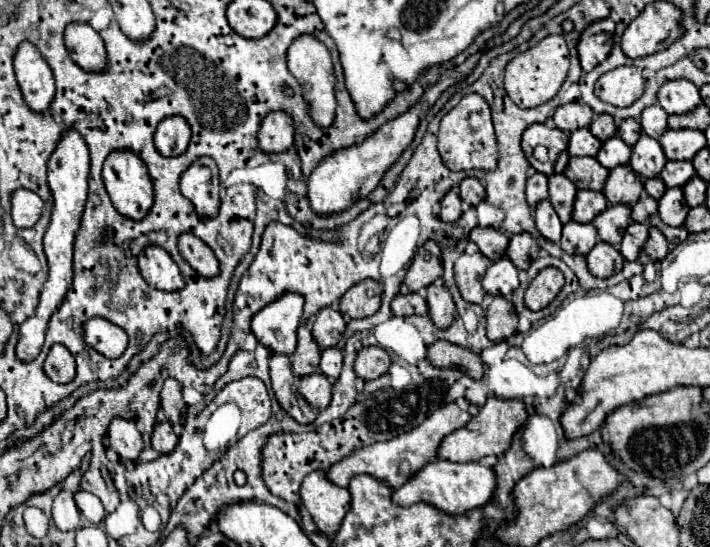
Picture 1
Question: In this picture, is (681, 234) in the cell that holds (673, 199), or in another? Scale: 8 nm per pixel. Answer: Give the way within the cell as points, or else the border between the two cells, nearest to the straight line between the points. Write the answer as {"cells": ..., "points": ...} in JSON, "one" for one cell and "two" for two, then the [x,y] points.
{"cells":"two","points":[[658,212],[659,217],[661,218],[661,221],[663,221],[663,223],[666,223],[671,227],[683,226]]}

